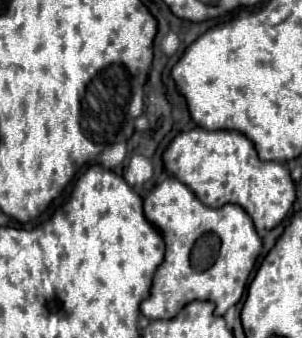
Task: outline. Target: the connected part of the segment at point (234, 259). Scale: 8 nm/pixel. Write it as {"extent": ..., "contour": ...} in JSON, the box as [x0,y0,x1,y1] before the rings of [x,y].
{"extent":[140,177,262,319],"contour":[[[166,177],[144,197],[144,215],[146,219],[162,233],[166,243],[164,263],[156,269],[150,297],[140,305],[142,315],[148,319],[172,319],[186,303],[190,301],[212,301],[216,305],[214,313],[224,315],[232,305],[242,299],[242,293],[248,285],[248,277],[256,265],[256,259],[262,251],[262,239],[258,237],[250,215],[240,205],[224,205],[220,209],[204,205],[188,185],[176,177]]]}

